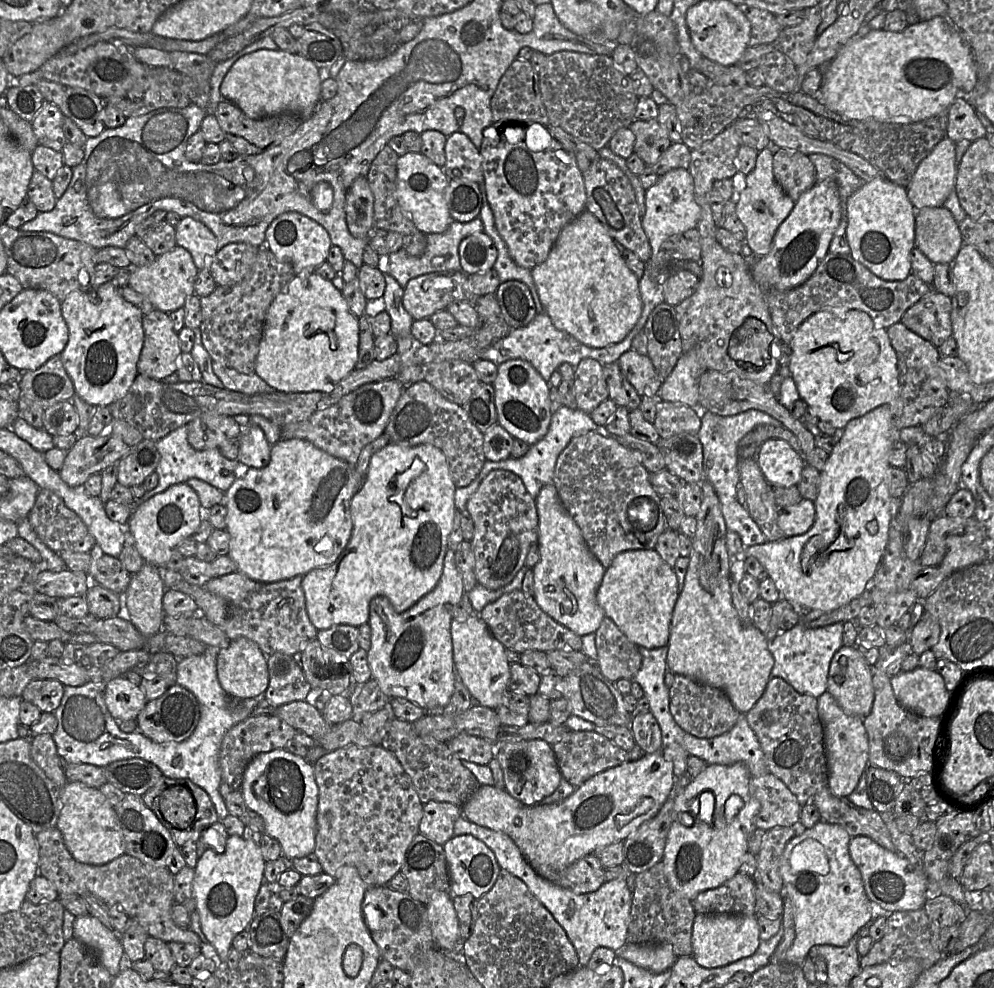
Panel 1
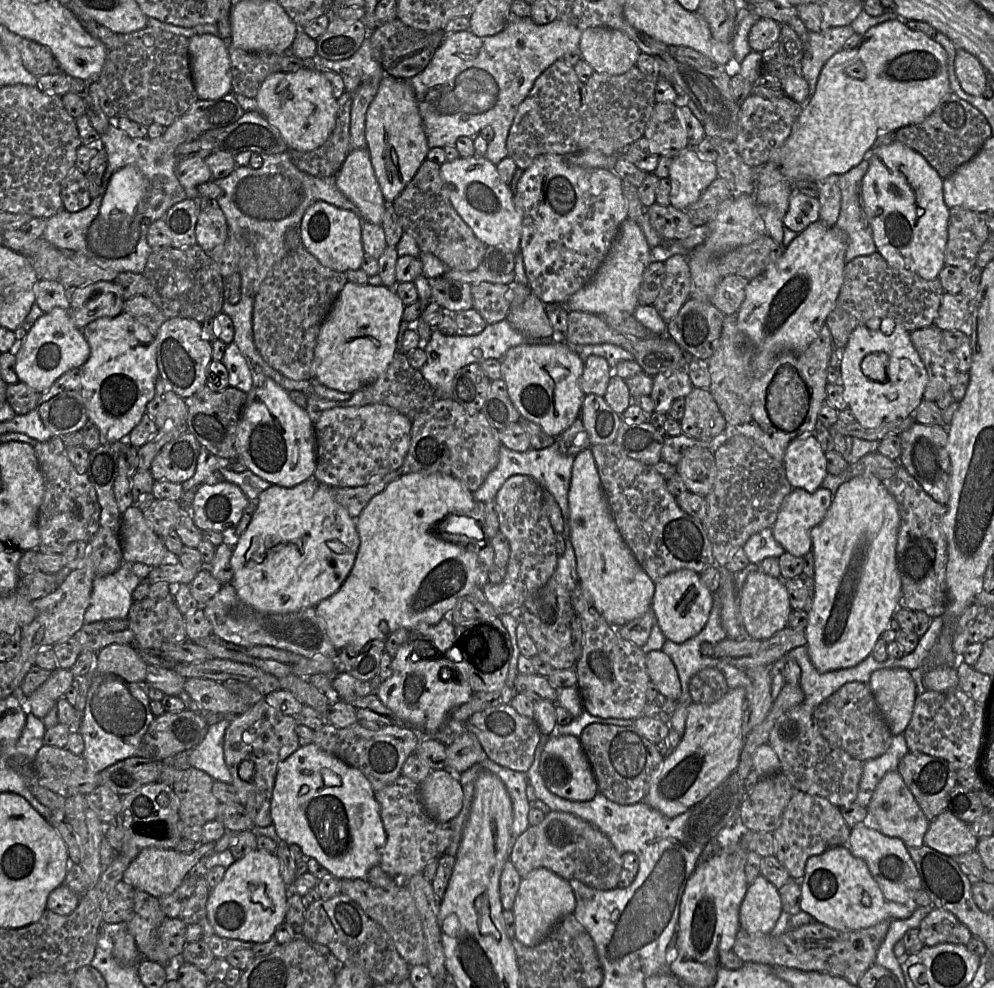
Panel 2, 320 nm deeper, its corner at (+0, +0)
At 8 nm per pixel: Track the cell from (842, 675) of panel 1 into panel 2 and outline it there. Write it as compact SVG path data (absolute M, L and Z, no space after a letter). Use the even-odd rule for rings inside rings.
M904 668L878 669L871 674L867 685L892 735L903 734L911 720L917 696L910 671Z

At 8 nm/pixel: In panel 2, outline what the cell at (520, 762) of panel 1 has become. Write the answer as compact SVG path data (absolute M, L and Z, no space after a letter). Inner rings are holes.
M551 735L547 739L544 737L544 742L539 754L538 772L547 789L571 801L592 800L599 793L598 785L579 738L571 735Z

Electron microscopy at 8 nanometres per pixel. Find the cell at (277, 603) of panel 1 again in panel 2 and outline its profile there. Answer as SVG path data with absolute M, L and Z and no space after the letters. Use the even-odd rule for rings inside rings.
M231 583L222 585L219 591L204 605L202 611L212 625L212 632L222 640L244 648L255 645L271 646L299 654L307 659L317 655L335 657L337 650L331 643L324 621L314 607L291 612L262 612L244 603Z

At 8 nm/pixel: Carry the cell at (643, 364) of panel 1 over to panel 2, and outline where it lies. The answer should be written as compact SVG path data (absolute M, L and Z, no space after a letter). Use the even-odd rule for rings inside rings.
M685 370L661 373L653 376L650 397L655 411L667 415L674 400L685 398L693 389L689 375Z

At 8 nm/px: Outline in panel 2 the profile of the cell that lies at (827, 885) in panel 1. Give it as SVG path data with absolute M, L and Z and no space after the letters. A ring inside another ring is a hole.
M846 845L836 846L836 847L826 850L822 854L814 855L810 857L807 860L807 863L805 866L805 874L804 874L804 877L800 880L800 884L801 884L801 890L802 890L801 910L810 914L815 919L815 921L822 923L832 929L839 930L839 931L857 931L861 929L866 929L871 926L874 926L875 924L879 923L882 920L907 919L911 916L911 914L913 913L916 907L922 907L922 906L915 905L912 903L900 904L900 903L887 900L884 897L879 885L877 884L877 882L874 880L873 876L871 875L866 862L862 860L861 858L855 857L854 855L852 855L849 849L846 847Z

